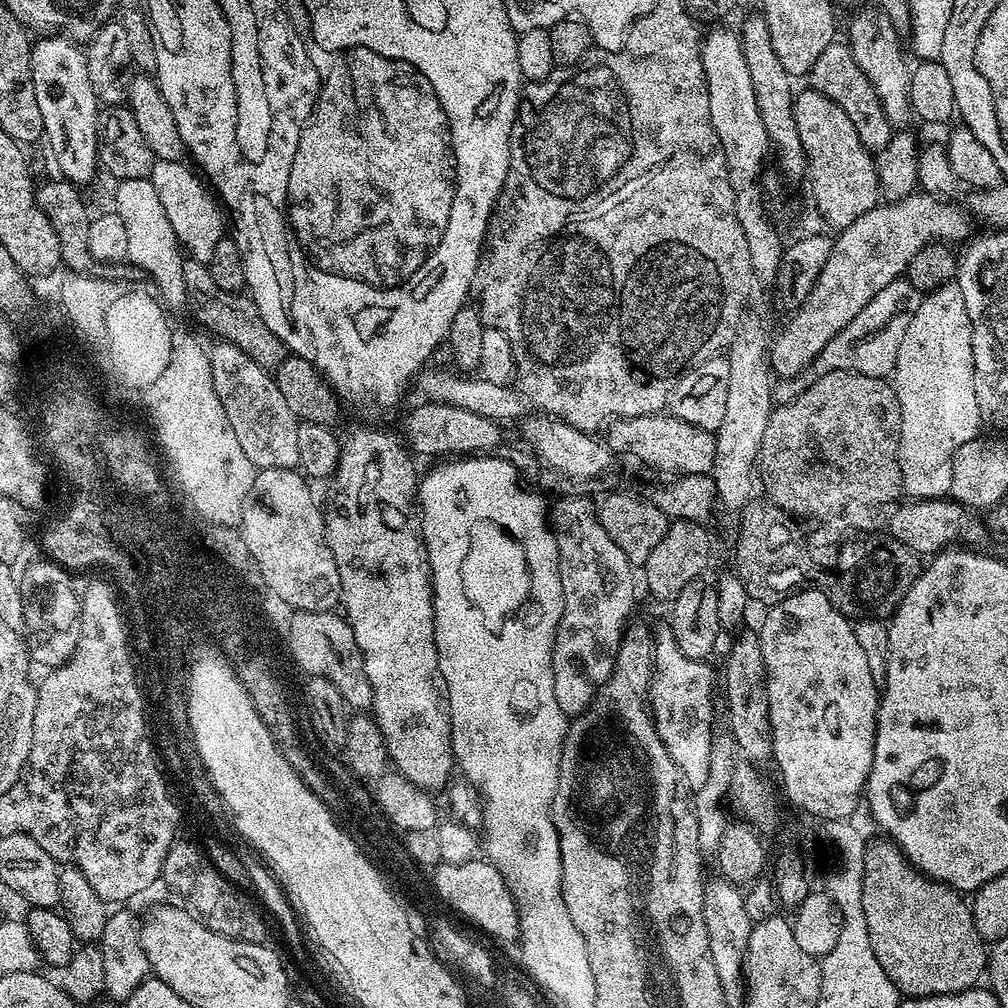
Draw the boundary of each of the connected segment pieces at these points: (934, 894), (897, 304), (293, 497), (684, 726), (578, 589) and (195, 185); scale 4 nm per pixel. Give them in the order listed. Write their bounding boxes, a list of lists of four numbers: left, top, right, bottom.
[[862,838,989,997],[772,278,922,405],[247,468,340,612],[646,623,716,790],[550,494,638,718],[149,160,226,264]]

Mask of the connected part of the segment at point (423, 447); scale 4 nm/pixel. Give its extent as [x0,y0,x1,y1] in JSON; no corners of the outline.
[403,402,502,458]

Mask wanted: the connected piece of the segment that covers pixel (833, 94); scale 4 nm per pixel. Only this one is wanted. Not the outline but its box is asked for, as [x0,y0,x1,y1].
[810,42,894,154]

